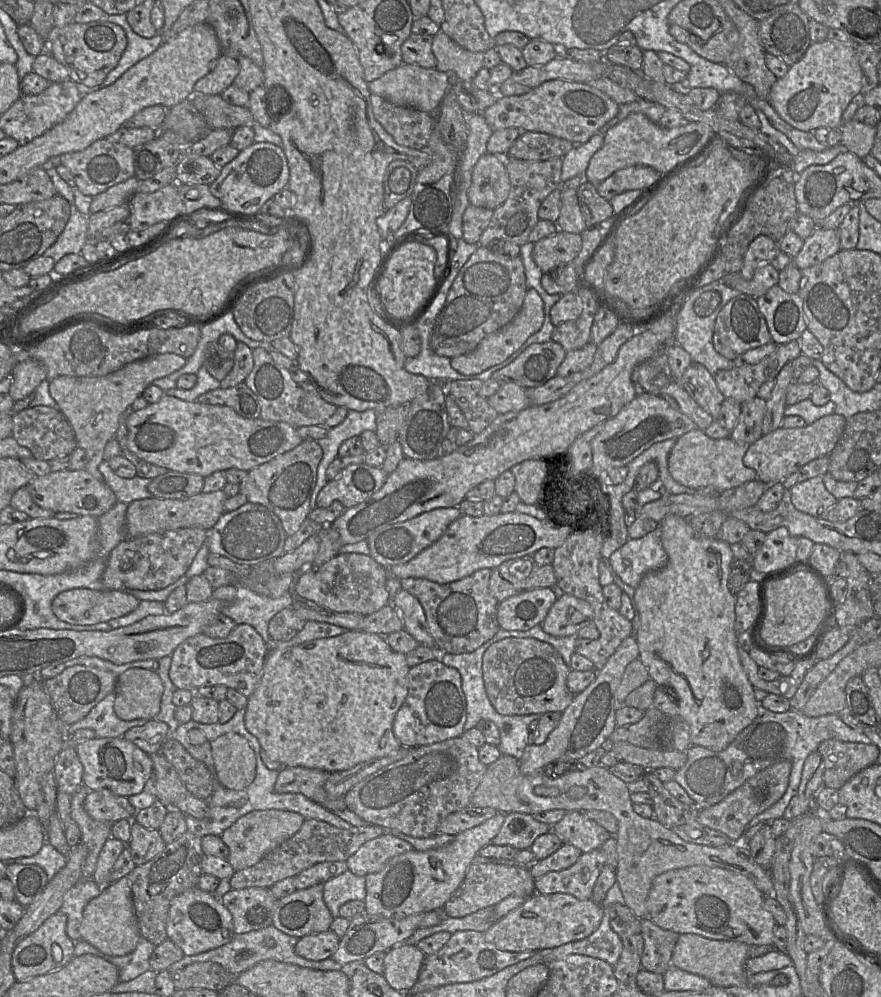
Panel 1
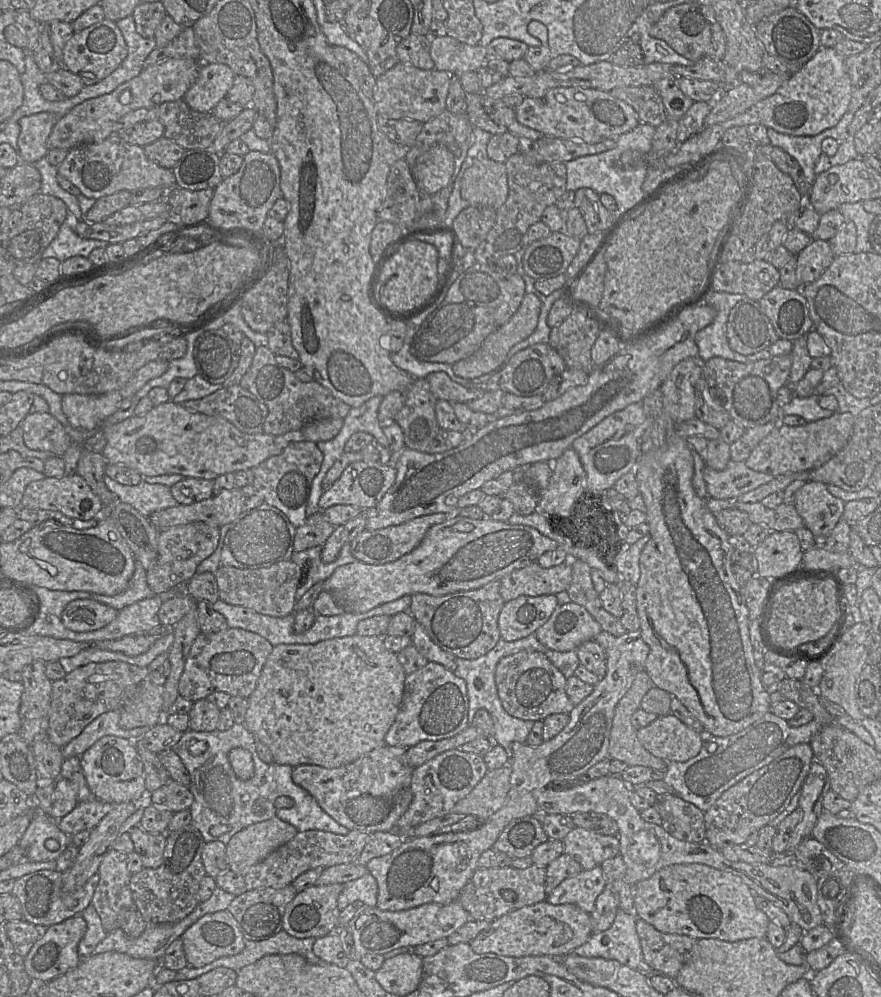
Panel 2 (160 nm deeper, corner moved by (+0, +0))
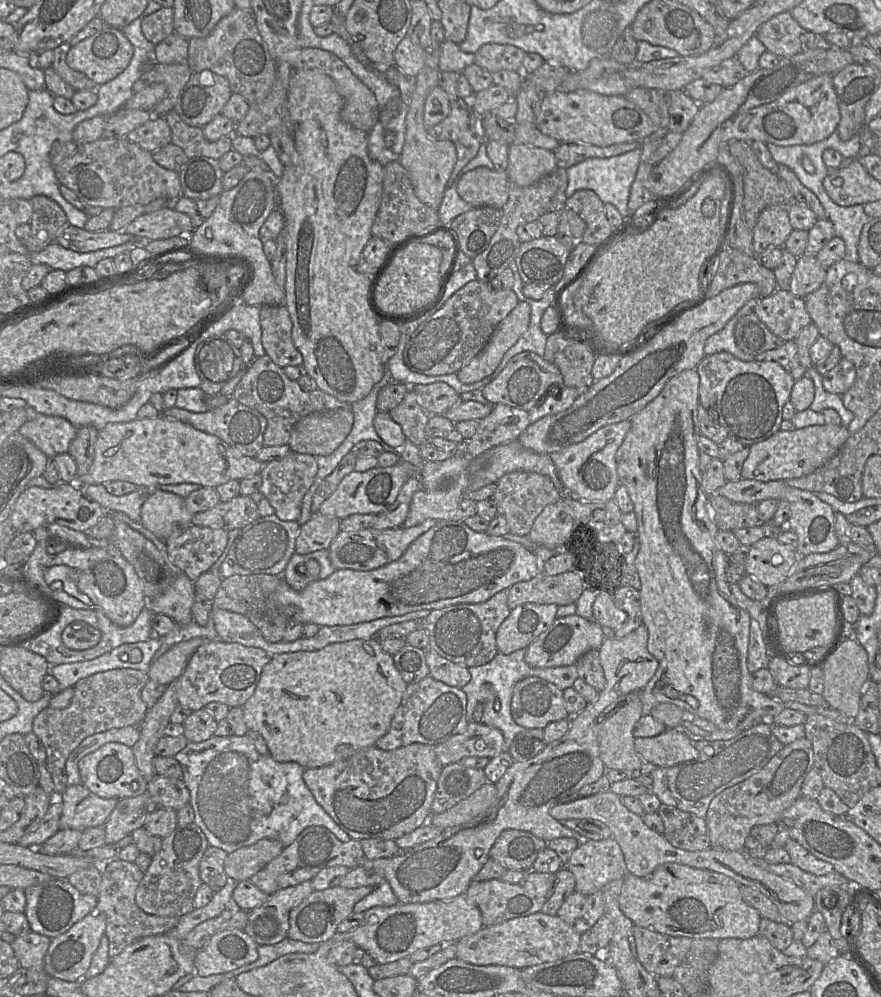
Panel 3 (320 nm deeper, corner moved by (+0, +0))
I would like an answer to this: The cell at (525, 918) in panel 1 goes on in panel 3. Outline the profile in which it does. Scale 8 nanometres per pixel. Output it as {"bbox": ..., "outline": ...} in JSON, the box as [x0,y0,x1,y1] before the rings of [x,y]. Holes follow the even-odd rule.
{"bbox":[456,911,581,970],"outline":[[[539,911],[493,926],[483,926],[476,933],[461,938],[456,942],[456,958],[478,966],[498,965],[521,970],[580,953],[580,941],[581,934],[558,915]]]}

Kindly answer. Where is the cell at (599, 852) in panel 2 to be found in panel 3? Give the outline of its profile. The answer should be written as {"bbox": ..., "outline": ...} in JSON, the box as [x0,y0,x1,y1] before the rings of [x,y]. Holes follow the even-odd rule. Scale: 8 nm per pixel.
{"bbox":[566,837,627,894],"outline":[[[612,837],[604,840],[581,840],[566,867],[575,877],[575,891],[583,894],[602,890],[608,882],[624,878],[627,874],[623,852]]]}

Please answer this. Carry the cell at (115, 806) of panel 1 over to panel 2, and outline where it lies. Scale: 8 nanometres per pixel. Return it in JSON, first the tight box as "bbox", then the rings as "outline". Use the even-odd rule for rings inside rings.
{"bbox":[58,799,116,835],"outline":[[[100,799],[91,802],[78,802],[75,808],[58,821],[59,829],[68,835],[74,835],[83,830],[92,830],[116,804]]]}

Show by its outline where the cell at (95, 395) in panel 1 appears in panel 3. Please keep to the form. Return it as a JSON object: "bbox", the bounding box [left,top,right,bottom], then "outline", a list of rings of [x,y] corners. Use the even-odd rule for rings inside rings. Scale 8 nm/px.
{"bbox":[22,543,146,627],"outline":[[[37,543],[22,569],[32,582],[63,605],[101,611],[120,627],[131,625],[146,607],[143,585],[134,567],[111,543],[90,548],[69,547],[57,554],[50,554]]]}

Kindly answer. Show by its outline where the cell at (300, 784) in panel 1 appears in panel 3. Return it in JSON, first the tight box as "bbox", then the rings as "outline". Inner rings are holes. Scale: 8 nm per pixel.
{"bbox":[303,743,443,840],"outline":[[[413,743],[391,751],[376,746],[362,749],[350,757],[320,768],[303,772],[303,781],[317,803],[351,839],[396,840],[426,824],[443,765],[434,752],[435,746]]]}

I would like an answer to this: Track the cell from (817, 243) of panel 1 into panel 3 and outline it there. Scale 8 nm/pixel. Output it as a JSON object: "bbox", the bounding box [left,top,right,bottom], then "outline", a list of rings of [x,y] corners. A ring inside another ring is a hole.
{"bbox":[788,255,826,298],"outline":[[[801,255],[797,258],[788,290],[793,295],[804,298],[820,287],[825,280],[826,270],[815,256]]]}

